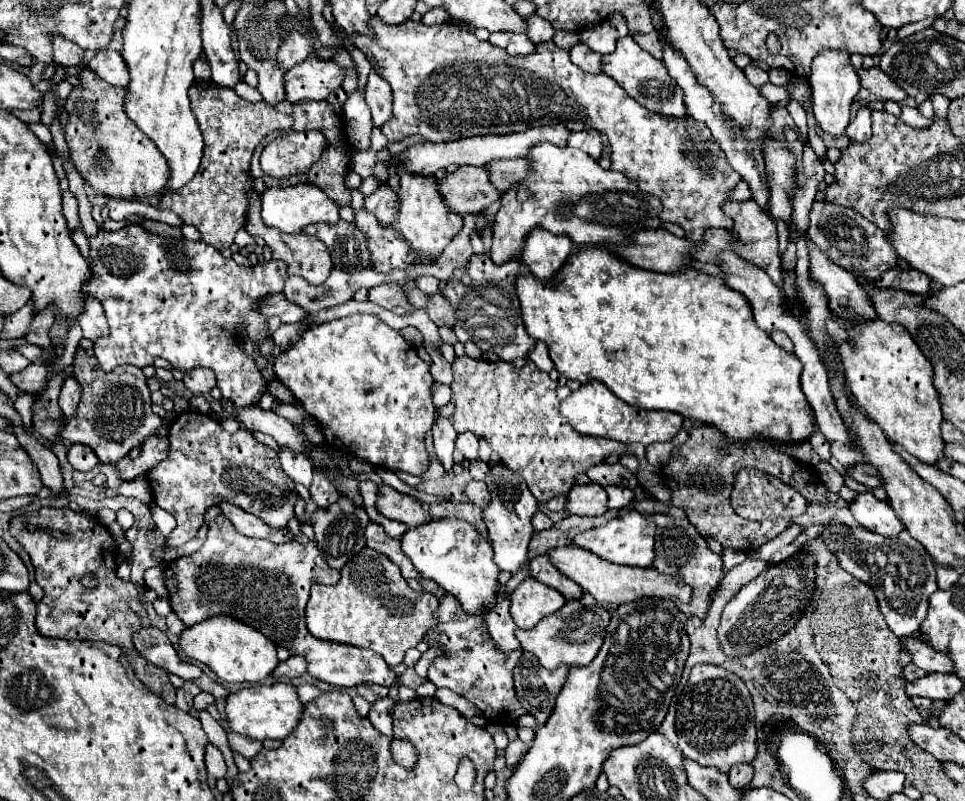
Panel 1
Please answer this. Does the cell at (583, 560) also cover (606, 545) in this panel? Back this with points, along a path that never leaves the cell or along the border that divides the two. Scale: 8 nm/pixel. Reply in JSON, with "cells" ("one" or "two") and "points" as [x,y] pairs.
{"cells":"two","points":[[573,543],[612,564],[642,568],[652,567]]}

